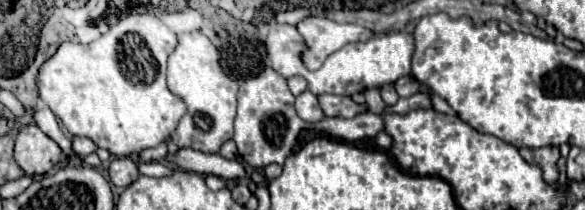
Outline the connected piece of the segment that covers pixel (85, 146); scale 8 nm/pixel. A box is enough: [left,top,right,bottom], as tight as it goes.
[72,136,96,156]

